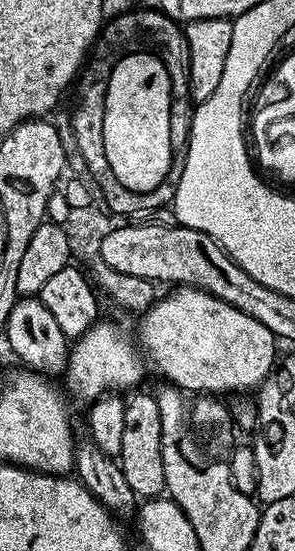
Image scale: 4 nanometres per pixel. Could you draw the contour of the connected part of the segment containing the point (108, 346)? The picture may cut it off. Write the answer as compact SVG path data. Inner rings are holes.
M99 321L89 327L81 339L73 340L65 375L67 385L80 398L93 401L100 395L122 393L125 387L136 386L142 379L142 359L116 324Z

